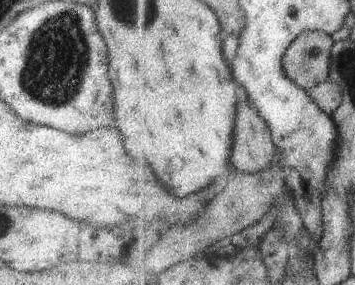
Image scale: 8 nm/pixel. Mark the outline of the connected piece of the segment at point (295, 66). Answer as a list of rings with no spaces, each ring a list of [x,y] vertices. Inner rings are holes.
[[[324,31],[302,33],[286,51],[286,74],[303,89],[310,91],[331,78],[334,38]]]

